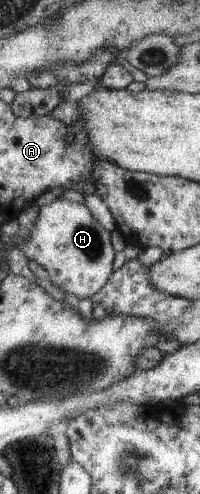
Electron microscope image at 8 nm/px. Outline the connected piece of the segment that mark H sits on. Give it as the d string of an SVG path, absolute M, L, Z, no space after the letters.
M58 199L39 209L37 218L29 234L19 243L18 247L30 262L36 262L49 273L49 280L60 290L68 291L79 299L91 298L100 291L112 275L115 250L110 242L110 232L106 231L97 219L93 218L89 208L84 204Z

